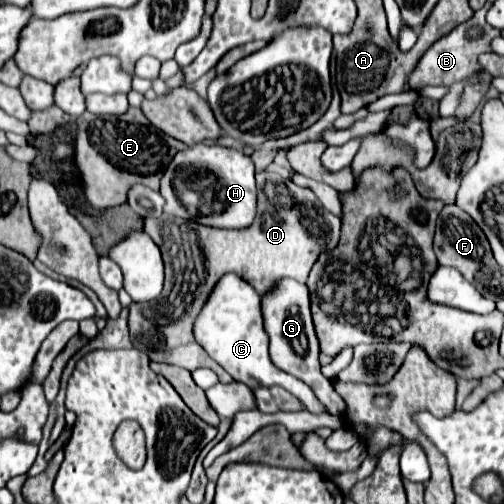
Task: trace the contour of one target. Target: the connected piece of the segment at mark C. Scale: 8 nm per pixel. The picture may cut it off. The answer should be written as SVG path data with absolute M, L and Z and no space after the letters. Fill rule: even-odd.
M226 274L220 280L220 286L212 292L212 298L208 300L208 306L204 306L200 318L196 320L196 340L204 350L236 380L246 384L248 388L256 386L282 386L292 396L296 396L302 406L312 414L324 414L326 408L320 404L316 394L306 386L302 380L298 380L292 374L286 374L272 366L268 358L268 334L264 330L264 318L262 318L262 300L248 286L244 280L236 278L236 274Z

